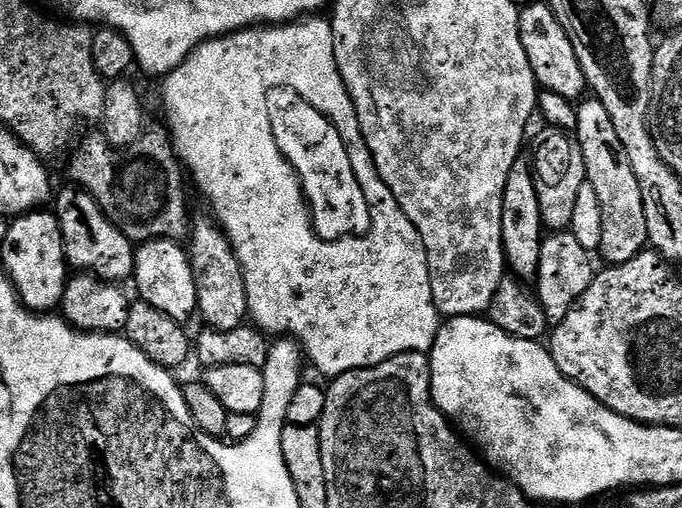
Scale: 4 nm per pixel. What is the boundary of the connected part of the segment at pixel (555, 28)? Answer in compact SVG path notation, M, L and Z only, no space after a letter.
M544 2L532 4L520 13L520 37L526 50L526 58L530 58L530 66L536 75L537 85L548 89L562 98L576 102L585 95L588 80L579 64L578 55L571 44L568 32L561 26L558 18Z

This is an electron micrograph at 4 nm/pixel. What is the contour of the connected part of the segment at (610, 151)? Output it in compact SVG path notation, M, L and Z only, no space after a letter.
M584 98L579 101L576 114L574 135L582 146L582 158L586 162L588 175L586 182L594 186L602 206L602 242L598 252L608 259L609 265L625 264L645 251L648 244L642 186L638 186L638 178L634 178L634 166L630 166L630 158L626 158L626 150L614 131L614 121L610 119L606 106L602 106L602 102L595 98Z

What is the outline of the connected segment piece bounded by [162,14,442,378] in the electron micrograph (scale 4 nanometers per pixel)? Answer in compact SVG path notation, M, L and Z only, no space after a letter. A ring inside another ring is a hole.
M309 14L287 24L244 28L241 32L232 32L228 36L218 36L214 40L207 40L205 44L197 46L174 71L163 77L162 84L164 84L164 106L168 110L168 120L172 123L170 132L175 137L174 147L176 155L180 157L183 167L190 173L191 181L193 178L197 186L200 187L201 194L208 199L208 204L212 207L213 212L211 212L211 215L228 236L228 241L232 244L234 254L242 266L242 274L246 282L246 294L248 295L248 315L251 323L268 334L273 334L272 332L287 334L300 345L305 357L310 361L311 367L313 364L322 375L328 376L327 378L335 378L359 368L378 366L403 352L431 353L436 336L440 333L442 317L437 312L436 303L434 302L426 246L422 242L414 222L410 222L406 218L406 214L401 206L398 205L397 198L388 189L386 182L382 182L382 178L374 166L370 150L362 138L362 130L358 126L358 114L354 110L354 102L350 98L348 87L342 82L342 74L338 70L338 62L334 58L332 21L325 17L323 20L322 17L323 15L320 14ZM280 90L292 90L322 120L336 122L340 126L340 130L344 132L344 136L352 144L358 144L358 148L354 148L354 152L352 152L354 175L360 186L366 190L368 202L370 202L370 206L374 210L374 218L371 222L371 229L374 234L370 236L370 244L364 244L366 248L340 248L340 250L336 250L336 248L330 248L328 244L322 244L322 242L314 240L312 230L308 226L308 218L304 214L304 210L306 210L306 196L304 196L302 190L303 184L300 181L298 170L287 160L286 154L282 154L280 140L274 138L274 134L272 134L274 120L272 120L272 112L270 112L270 96L272 96L272 92L280 92Z

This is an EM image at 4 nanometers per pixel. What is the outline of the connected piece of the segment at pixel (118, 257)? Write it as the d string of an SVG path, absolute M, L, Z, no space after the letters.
M67 186L55 193L54 211L64 239L64 249L69 265L80 272L91 272L94 276L100 276L104 280L113 282L124 282L124 279L131 277L136 270L136 248L133 241L122 234L122 230L114 221L100 208L98 202L79 186Z

